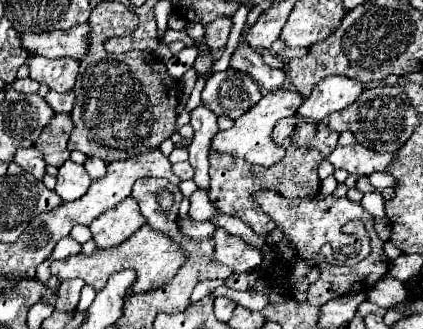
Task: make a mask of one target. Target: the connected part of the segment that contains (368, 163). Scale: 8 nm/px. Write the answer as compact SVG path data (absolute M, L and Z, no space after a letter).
M344 131L338 139L336 149L326 157L334 167L346 169L348 173L356 175L370 175L374 171L384 171L394 153L376 153L370 149L364 149L356 143L354 135L350 131Z

